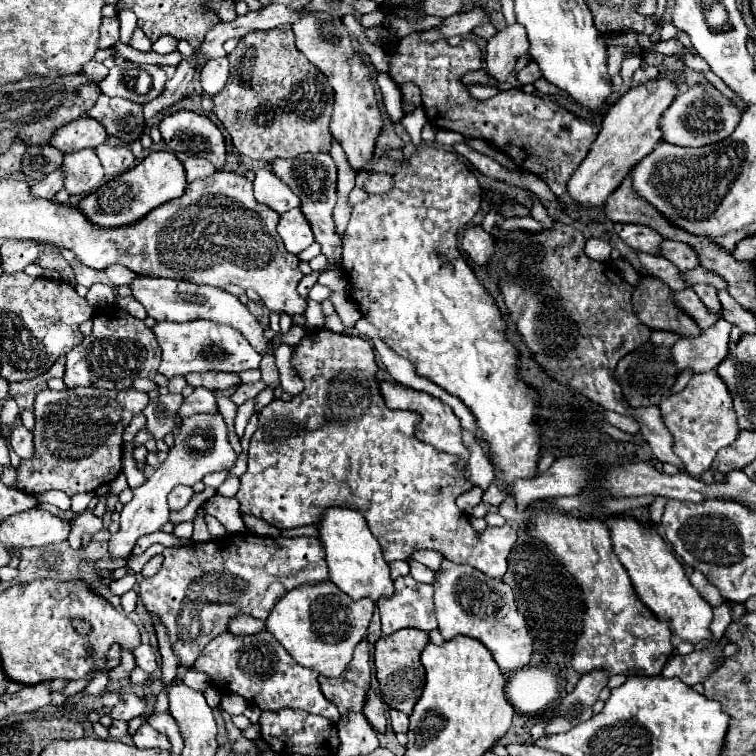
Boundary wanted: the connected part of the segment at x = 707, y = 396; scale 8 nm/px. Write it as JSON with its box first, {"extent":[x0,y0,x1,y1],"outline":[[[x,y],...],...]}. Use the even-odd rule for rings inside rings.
{"extent":[660,370,740,476],"outline":[[[716,370],[692,376],[682,392],[662,400],[660,410],[666,428],[674,436],[674,450],[686,464],[686,472],[690,476],[700,476],[702,472],[706,472],[712,466],[716,452],[732,444],[740,432],[736,426],[736,414],[732,410],[730,392],[722,378],[716,374]]]}

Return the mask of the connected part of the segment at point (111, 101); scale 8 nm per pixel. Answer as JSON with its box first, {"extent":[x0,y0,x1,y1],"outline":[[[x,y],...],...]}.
{"extent":[86,94,146,144],"outline":[[[100,94],[94,108],[90,108],[86,114],[98,120],[106,128],[108,136],[118,136],[120,140],[126,140],[126,144],[136,142],[146,128],[142,104],[130,102],[126,98],[110,98]]]}

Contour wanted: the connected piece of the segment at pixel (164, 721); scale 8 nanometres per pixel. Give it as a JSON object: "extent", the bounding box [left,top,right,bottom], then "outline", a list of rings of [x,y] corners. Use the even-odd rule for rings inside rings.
{"extent":[148,712,182,754],"outline":[[[158,712],[158,714],[148,716],[148,724],[152,728],[156,728],[158,732],[162,732],[162,734],[168,736],[168,740],[172,742],[172,752],[174,754],[181,753],[182,736],[180,736],[180,728],[178,728],[178,724],[174,722],[174,718],[168,712]]]}

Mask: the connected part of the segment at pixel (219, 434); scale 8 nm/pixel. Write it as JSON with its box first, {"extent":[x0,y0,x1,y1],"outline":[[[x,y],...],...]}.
{"extent":[108,412,238,560],"outline":[[[216,412],[214,416],[202,414],[202,416],[190,416],[190,418],[182,420],[180,432],[174,438],[168,458],[146,480],[146,484],[132,489],[133,499],[124,505],[120,513],[120,530],[116,534],[112,534],[108,540],[108,552],[112,554],[112,558],[126,560],[140,536],[156,532],[156,530],[160,530],[162,524],[168,522],[170,508],[164,500],[174,486],[178,486],[178,484],[194,486],[198,480],[202,480],[210,472],[228,472],[234,466],[236,458],[238,456],[232,450],[230,440],[228,440],[228,426],[220,412]]]}

